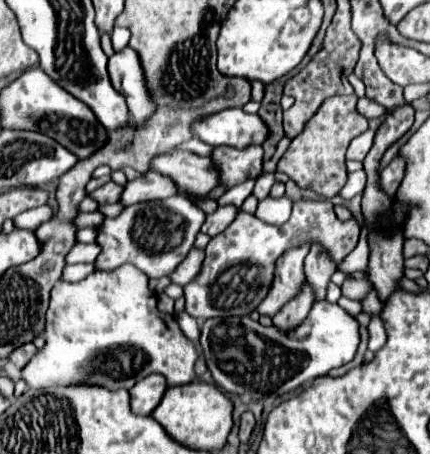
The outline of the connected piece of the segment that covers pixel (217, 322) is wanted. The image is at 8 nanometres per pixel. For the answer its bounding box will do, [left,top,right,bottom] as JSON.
[200,299,360,401]

